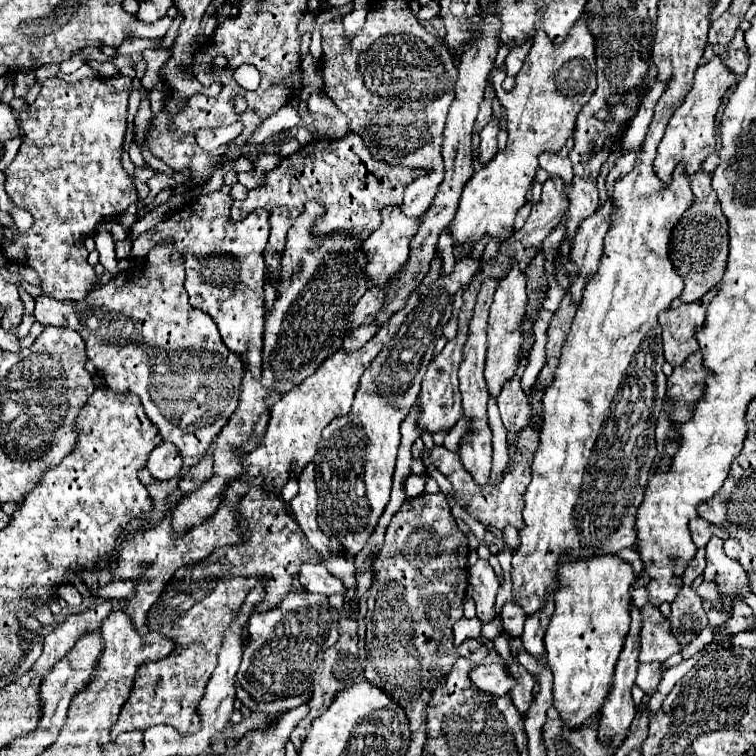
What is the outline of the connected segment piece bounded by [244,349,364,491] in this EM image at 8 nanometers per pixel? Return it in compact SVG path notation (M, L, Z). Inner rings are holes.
M338 349L334 355L330 355L330 359L326 359L326 363L320 365L320 369L304 379L300 385L296 385L290 393L282 395L282 399L270 409L270 421L268 425L268 431L266 431L266 437L264 437L264 445L260 445L258 449L254 449L246 459L244 459L244 477L248 481L252 479L262 479L272 481L270 485L270 491L272 487L274 489L282 489L290 477L290 463L294 461L296 463L296 473L302 471L302 467L306 463L310 463L316 455L316 447L320 443L320 437L322 437L322 429L334 419L334 417L340 417L340 415L346 415L350 411L350 405L352 405L352 397L358 389L358 381L360 381L360 375L362 375L362 365L354 365L354 353L344 353L344 349Z

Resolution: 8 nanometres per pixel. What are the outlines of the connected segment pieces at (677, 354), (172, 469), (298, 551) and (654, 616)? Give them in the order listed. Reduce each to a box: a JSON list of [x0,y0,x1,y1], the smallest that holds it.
[[660,291,712,367],[146,443,182,479],[112,485,324,739],[640,603,682,663]]

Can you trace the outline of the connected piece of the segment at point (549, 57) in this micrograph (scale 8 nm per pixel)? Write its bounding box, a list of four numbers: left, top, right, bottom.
[450,17,596,243]

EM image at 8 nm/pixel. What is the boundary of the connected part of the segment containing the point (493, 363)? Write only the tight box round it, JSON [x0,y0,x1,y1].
[484,267,528,395]

